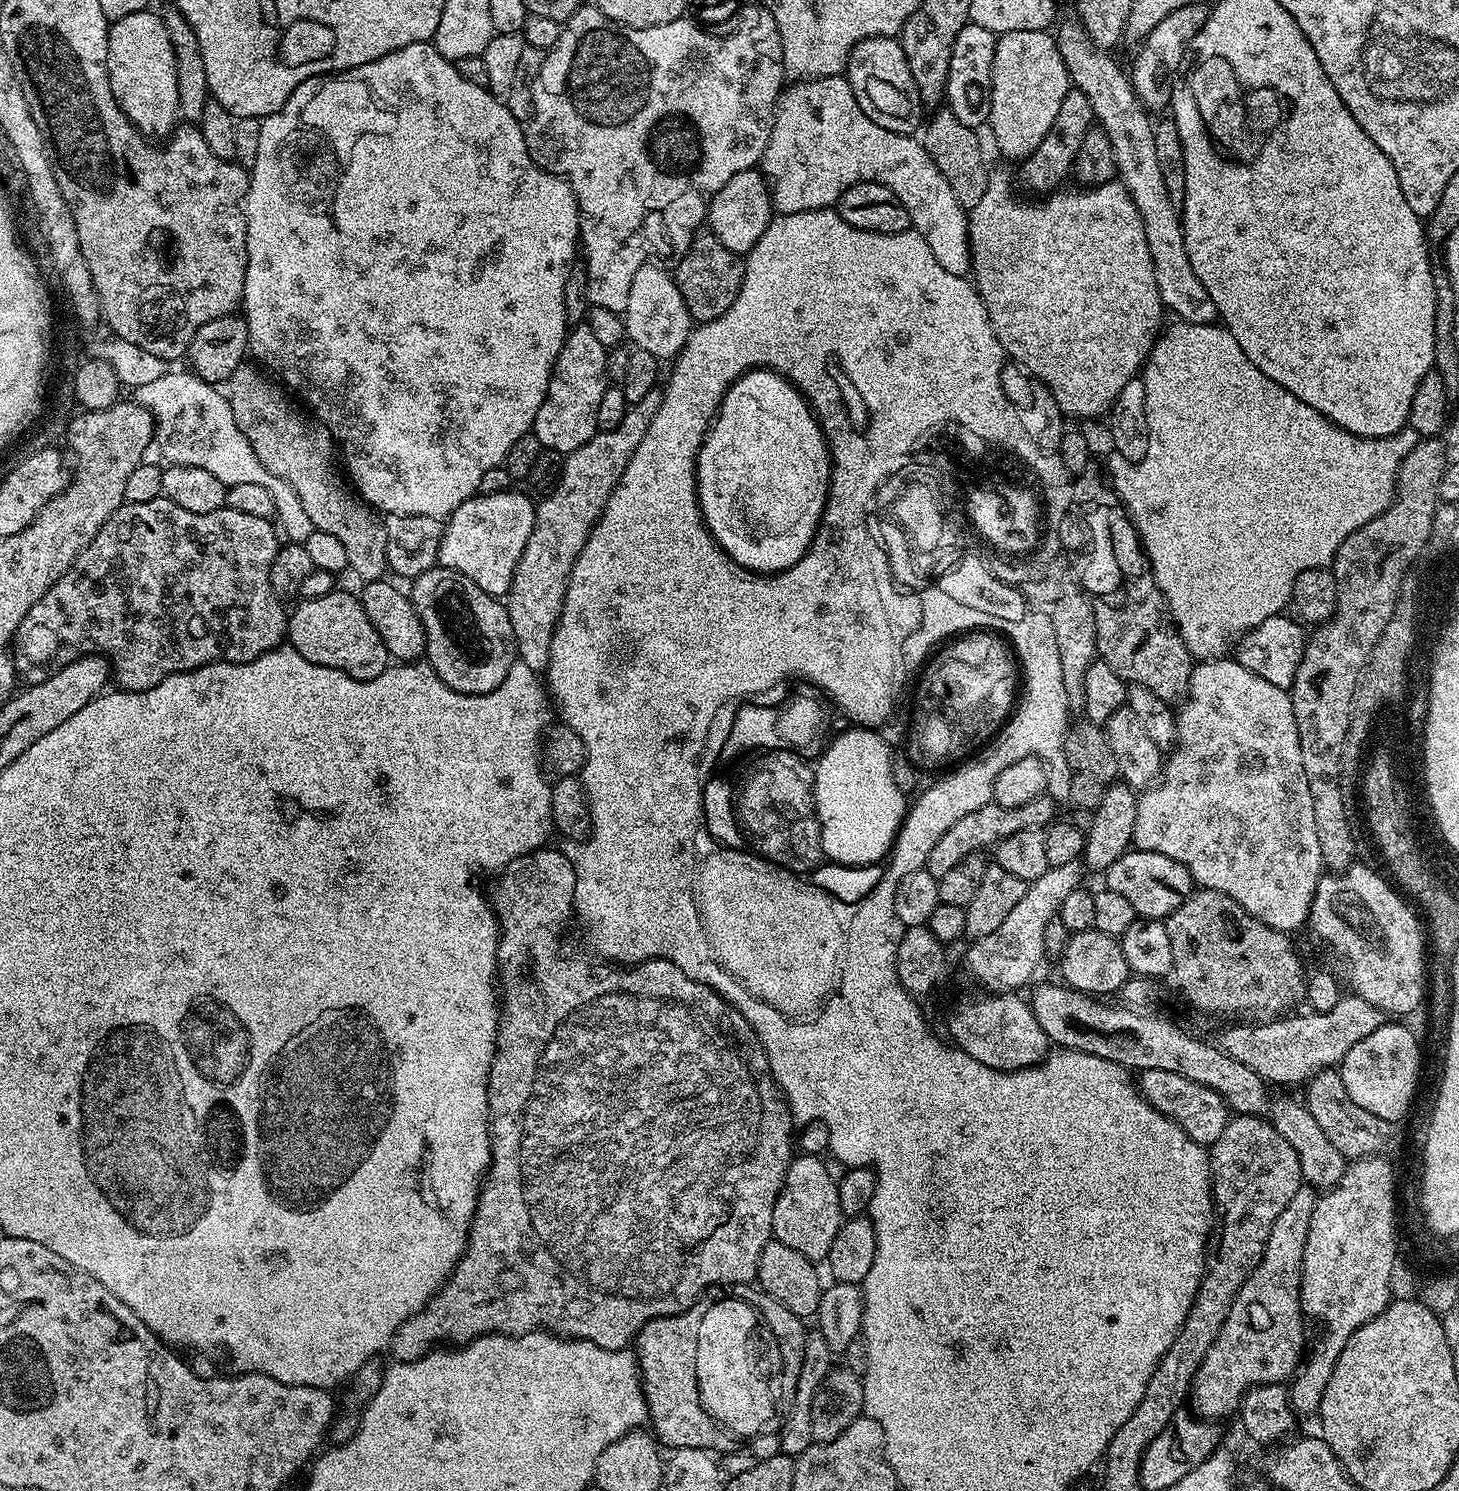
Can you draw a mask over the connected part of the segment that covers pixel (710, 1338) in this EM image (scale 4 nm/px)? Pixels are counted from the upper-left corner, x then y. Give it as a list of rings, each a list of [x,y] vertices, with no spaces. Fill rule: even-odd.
[[[736,1298],[709,1303],[702,1326],[698,1326],[696,1377],[700,1400],[709,1416],[736,1438],[760,1432],[772,1420],[772,1396],[756,1377],[748,1357],[748,1343],[756,1324],[758,1328],[756,1312],[744,1299]]]

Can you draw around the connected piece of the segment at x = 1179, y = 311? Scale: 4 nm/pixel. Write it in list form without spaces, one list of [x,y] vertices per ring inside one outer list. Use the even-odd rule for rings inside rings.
[[[1064,24],[1060,29],[1055,29],[1054,35],[1068,68],[1069,81],[1078,91],[1086,94],[1086,98],[1090,98],[1095,123],[1110,138],[1119,183],[1123,184],[1140,212],[1146,230],[1146,246],[1150,246],[1150,258],[1154,262],[1154,278],[1158,282],[1165,309],[1186,324],[1213,323],[1218,316],[1216,304],[1190,266],[1181,213],[1170,202],[1170,194],[1166,194],[1166,185],[1162,183],[1162,170],[1158,167],[1158,157],[1154,151],[1153,117],[1148,117],[1151,115],[1136,97],[1125,69],[1123,72],[1108,57],[1111,55],[1107,51],[1089,41],[1083,24]]]

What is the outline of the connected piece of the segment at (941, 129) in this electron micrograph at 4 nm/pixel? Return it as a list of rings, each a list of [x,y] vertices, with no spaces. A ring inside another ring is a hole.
[[[947,110],[936,112],[927,121],[926,127],[923,129],[922,143],[924,149],[930,154],[930,158],[934,158],[934,166],[938,166],[938,170],[942,170],[942,178],[946,178],[946,182],[950,182],[950,190],[954,190],[954,198],[958,198],[958,202],[965,210],[971,210],[974,206],[978,206],[978,202],[982,202],[982,194],[986,194],[986,186],[990,175],[990,168],[984,165],[984,152],[980,149],[980,140],[977,129],[970,126],[962,126],[962,122],[958,122],[958,118],[954,118],[954,114]]]

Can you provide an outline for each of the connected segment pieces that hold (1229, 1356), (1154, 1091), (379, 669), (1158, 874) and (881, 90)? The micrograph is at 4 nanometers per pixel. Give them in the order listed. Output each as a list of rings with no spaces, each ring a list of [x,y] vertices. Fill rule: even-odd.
[[[1302,1186],[1290,1198],[1286,1210],[1278,1214],[1270,1238],[1266,1238],[1262,1262],[1258,1262],[1242,1290],[1238,1290],[1218,1338],[1206,1350],[1206,1358],[1192,1379],[1190,1408],[1199,1419],[1220,1422],[1223,1416],[1231,1412],[1233,1415],[1239,1409],[1249,1388],[1260,1384],[1283,1385],[1299,1369],[1306,1352],[1306,1317],[1298,1307],[1300,1268],[1304,1264],[1304,1243],[1317,1199],[1311,1187]]]
[[[1142,1070],[1138,1087],[1148,1104],[1152,1104],[1162,1115],[1171,1118],[1190,1139],[1199,1144],[1211,1146],[1222,1136],[1222,1131],[1230,1119],[1230,1109],[1223,1096],[1200,1083],[1174,1075],[1173,1072]]]
[[[334,590],[318,598],[301,599],[288,618],[287,643],[302,658],[318,666],[330,666],[345,672],[355,680],[378,678],[390,666],[390,657],[378,630],[370,626],[366,610],[362,610],[359,595]]]
[[[1129,850],[1123,852],[1109,868],[1102,873],[1107,891],[1114,894],[1122,894],[1130,906],[1134,906],[1137,917],[1146,920],[1164,920],[1178,906],[1192,895],[1194,881],[1187,870],[1172,858],[1166,858],[1164,854],[1157,852],[1141,852]]]
[[[871,36],[861,40],[848,56],[846,79],[854,90],[854,98],[858,98],[858,106],[862,106],[862,114],[866,114],[870,122],[903,136],[915,133],[915,128],[921,127],[926,108],[920,102],[914,74],[910,74],[910,62],[906,62],[899,39]]]

